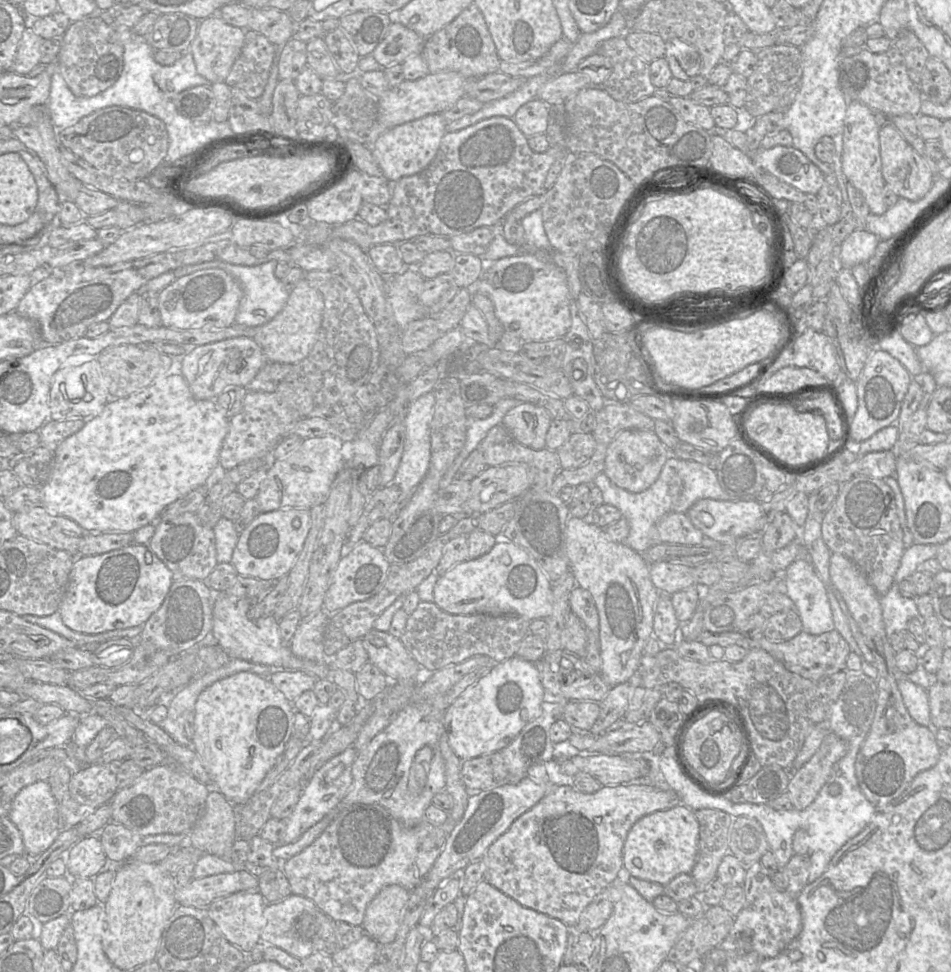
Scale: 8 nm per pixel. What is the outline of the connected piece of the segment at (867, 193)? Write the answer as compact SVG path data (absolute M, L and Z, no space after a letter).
M860 102L849 103L844 120L842 170L848 182L862 193L870 212L875 215L883 215L888 210L883 199L885 180L880 155L880 129L871 108Z

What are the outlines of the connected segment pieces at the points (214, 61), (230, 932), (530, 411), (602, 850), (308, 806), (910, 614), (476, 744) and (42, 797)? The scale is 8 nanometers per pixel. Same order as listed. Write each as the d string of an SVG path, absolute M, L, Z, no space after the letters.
M212 15L199 21L191 52L199 75L210 83L225 82L241 53L246 30Z
M245 890L214 900L208 914L228 942L250 953L261 941L266 904L258 890Z
M521 402L505 414L501 423L516 441L540 450L546 447L546 434L551 421L552 417L545 408Z
M648 779L645 782L635 784L610 784L602 786L598 791L590 794L582 793L573 786L551 785L548 793L531 809L519 816L486 850L480 860L484 864L483 880L516 900L526 908L533 909L558 919L567 926L576 926L582 911L593 901L593 899L607 886L616 882L623 876L623 847L627 834L633 824L640 818L656 811L670 809L679 804L678 797L670 790L662 790L651 785Z
M350 746L340 754L325 762L305 784L298 803L292 814L286 819L286 830L276 845L295 842L310 827L318 823L329 811L334 809L346 796L352 784L352 764L357 757L357 750Z
M893 582L889 591L880 596L882 616L889 641L893 634L907 630L907 623L910 619L920 617L916 598L902 596L898 584Z
M513 656L467 687L444 713L448 743L461 761L505 748L541 712L545 691L535 663Z
M37 781L22 788L13 800L8 818L20 831L25 854L30 859L34 859L46 851L62 831L58 804L48 781Z

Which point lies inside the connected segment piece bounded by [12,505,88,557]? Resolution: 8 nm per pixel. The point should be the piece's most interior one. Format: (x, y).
(59, 532)

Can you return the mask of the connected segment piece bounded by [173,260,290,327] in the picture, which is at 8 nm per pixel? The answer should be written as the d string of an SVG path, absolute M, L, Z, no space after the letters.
M213 260L184 266L174 270L173 273L176 279L178 279L185 275L210 268L217 268L225 271L238 282L242 290L242 298L235 317L235 324L248 327L257 327L272 320L284 308L289 297L290 291L283 286L281 280L275 277L274 272L277 264L277 261L272 260L264 264L249 267L233 265L220 260Z

